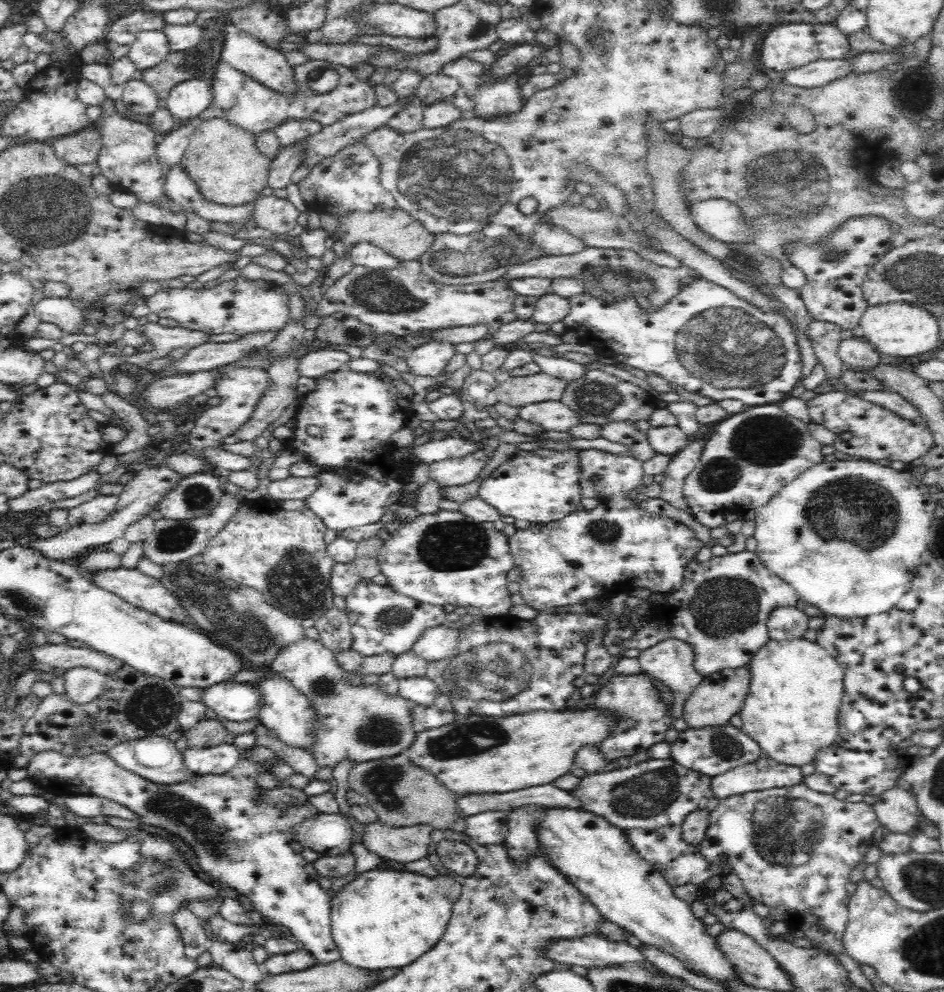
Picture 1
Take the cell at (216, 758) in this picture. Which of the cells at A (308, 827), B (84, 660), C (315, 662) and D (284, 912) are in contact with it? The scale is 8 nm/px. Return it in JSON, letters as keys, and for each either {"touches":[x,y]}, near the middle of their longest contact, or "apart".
{"A":"apart","B":"apart","C":"apart","D":{"touches":[219,773]}}

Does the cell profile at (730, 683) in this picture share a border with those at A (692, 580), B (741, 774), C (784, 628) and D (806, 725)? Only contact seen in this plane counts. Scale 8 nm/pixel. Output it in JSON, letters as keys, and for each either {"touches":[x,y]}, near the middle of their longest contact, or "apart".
{"A":{"touches":[724,669]},"B":"apart","C":"apart","D":{"touches":[748,688]}}

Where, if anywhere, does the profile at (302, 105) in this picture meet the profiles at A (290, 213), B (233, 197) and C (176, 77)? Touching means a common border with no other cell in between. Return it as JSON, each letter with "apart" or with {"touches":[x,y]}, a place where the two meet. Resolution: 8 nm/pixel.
{"A":"apart","B":{"touches":[234,124]},"C":{"touches":[214,70]}}

